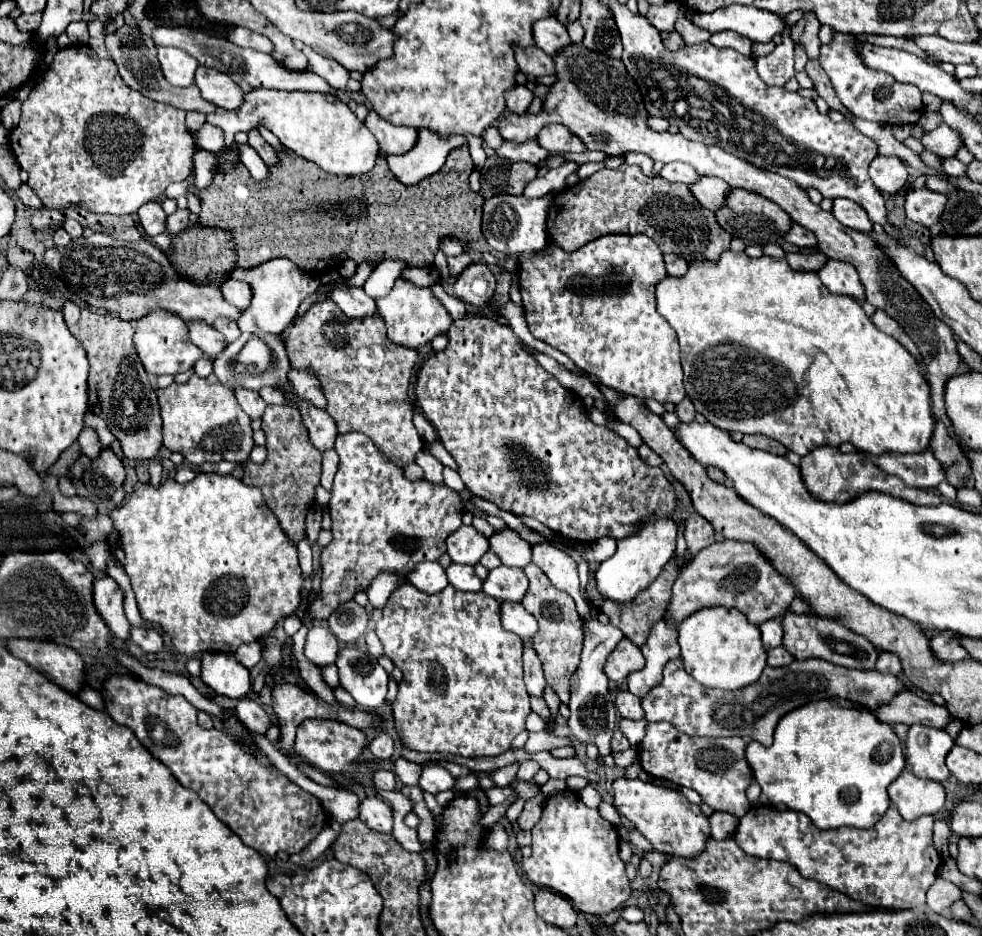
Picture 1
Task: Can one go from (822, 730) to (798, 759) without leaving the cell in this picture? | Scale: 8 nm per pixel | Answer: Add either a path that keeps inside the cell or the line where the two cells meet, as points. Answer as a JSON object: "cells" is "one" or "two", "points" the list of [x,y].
{"cells":"one","points":[[809,749]]}

